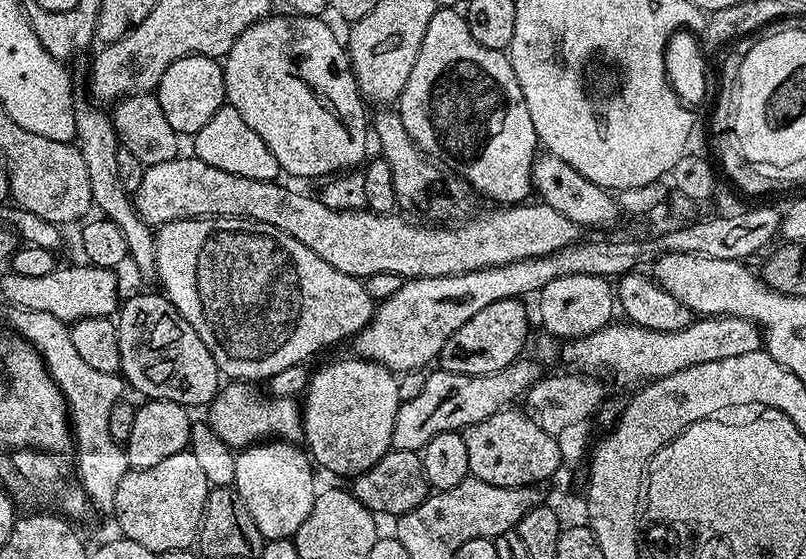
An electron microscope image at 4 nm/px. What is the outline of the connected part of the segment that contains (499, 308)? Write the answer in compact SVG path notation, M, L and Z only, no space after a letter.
M519 298L500 300L483 307L446 338L446 346L442 346L438 357L439 367L454 374L481 376L494 374L521 359L523 352L520 351L528 340L528 312L524 304L525 301Z

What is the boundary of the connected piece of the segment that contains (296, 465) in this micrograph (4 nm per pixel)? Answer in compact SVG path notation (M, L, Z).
M257 442L251 448L236 452L234 487L242 498L246 510L250 510L250 518L254 518L254 526L258 526L258 530L263 534L265 540L295 537L298 526L302 526L302 522L306 522L306 517L314 506L318 495L316 476L312 473L314 464L303 451L301 452L296 449L296 446L289 446L284 442Z

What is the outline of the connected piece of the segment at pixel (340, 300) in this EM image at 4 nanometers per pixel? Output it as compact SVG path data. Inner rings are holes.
M213 216L203 220L175 220L169 224L161 224L155 229L155 233L156 273L163 295L168 297L168 301L175 306L178 314L182 314L182 318L186 318L186 322L190 322L190 326L194 326L198 338L202 338L202 342L206 342L221 373L233 381L257 382L256 380L260 380L260 382L267 382L274 374L278 374L278 370L286 370L286 366L304 364L315 352L320 352L323 348L328 348L331 344L346 339L347 336L348 339L355 337L356 333L362 331L372 320L374 301L370 298L370 294L366 294L363 279L350 274L342 274L342 270L334 270L334 266L330 266L330 262L322 262L322 258L318 258L318 254L314 254L314 250L306 250L306 246L302 246L302 242L298 242L298 238L290 238L290 234L286 234L274 226L266 226L266 222L239 220L229 216Z

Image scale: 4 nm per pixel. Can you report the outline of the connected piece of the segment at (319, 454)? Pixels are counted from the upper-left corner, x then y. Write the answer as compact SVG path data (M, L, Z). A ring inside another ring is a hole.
M351 359L336 360L333 364L318 369L317 372L313 371L302 400L304 418L302 440L303 443L308 443L307 451L311 459L319 467L321 464L326 471L333 472L336 476L348 476L347 478L361 476L392 448L394 422L402 403L398 398L398 379L393 372L372 360Z

